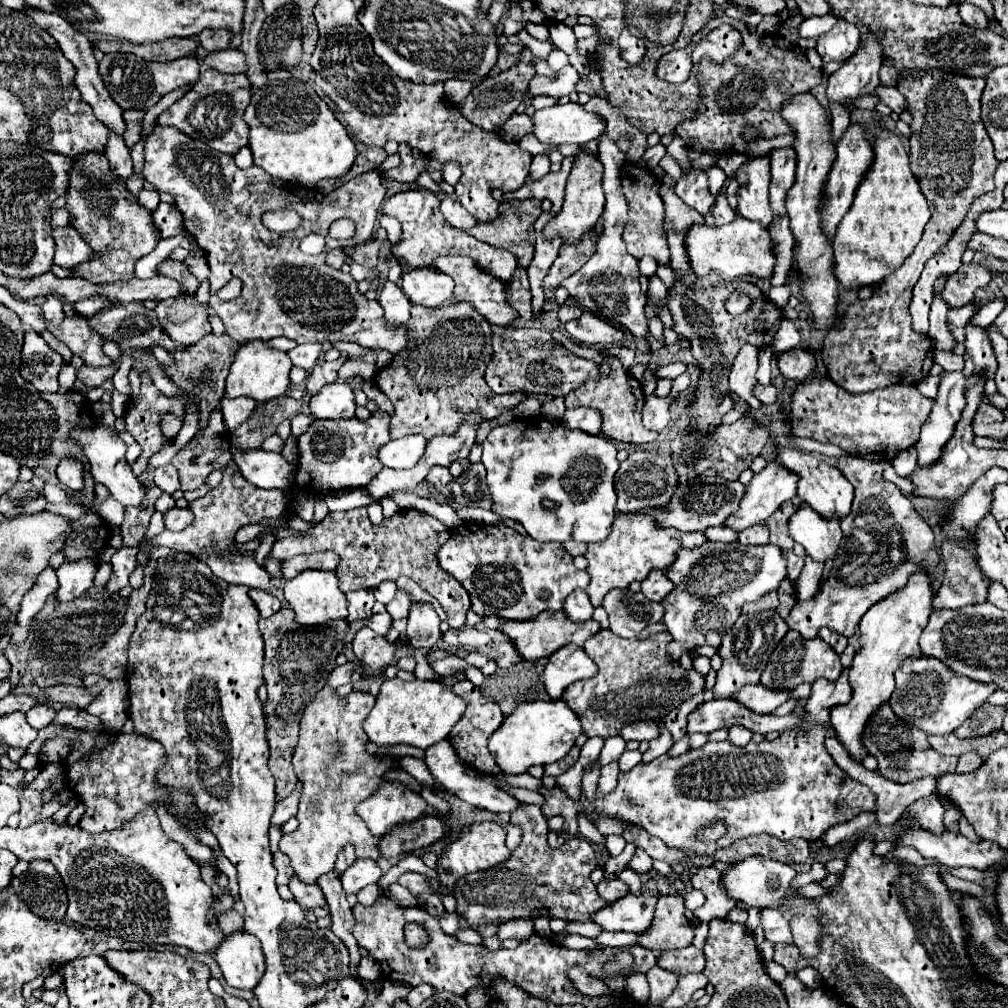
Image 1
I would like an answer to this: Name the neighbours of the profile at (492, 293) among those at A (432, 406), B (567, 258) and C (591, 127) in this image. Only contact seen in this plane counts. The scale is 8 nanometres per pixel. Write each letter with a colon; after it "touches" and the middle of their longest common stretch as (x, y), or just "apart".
A: touches (474, 311)
B: apart
C: apart

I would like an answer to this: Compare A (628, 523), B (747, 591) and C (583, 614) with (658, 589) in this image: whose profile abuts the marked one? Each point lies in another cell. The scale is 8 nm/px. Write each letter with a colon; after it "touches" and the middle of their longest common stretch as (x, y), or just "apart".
A: touches (651, 571)
B: touches (670, 583)
C: apart

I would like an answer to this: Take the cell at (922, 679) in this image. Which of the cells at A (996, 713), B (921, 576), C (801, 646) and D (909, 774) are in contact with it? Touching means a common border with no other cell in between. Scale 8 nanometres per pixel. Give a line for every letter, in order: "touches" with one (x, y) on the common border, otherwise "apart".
A: touches (969, 716)
B: touches (894, 675)
C: apart
D: touches (905, 720)

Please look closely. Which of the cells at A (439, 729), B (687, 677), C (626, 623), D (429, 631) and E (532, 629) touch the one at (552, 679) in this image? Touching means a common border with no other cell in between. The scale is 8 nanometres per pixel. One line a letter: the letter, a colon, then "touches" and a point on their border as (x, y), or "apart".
A: apart
B: touches (586, 678)
C: apart
D: apart
E: touches (563, 646)

